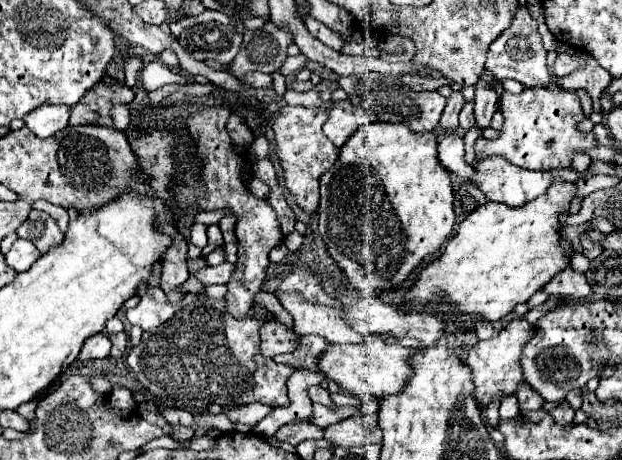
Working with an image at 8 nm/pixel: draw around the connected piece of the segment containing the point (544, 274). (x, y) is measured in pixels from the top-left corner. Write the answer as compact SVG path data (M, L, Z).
M555 177L545 195L539 195L523 207L493 201L477 205L477 209L461 221L445 253L421 271L415 287L405 293L411 305L401 305L401 309L423 309L447 297L449 303L457 305L465 315L483 317L487 321L503 319L517 303L527 303L533 293L543 289L555 273L569 267L569 253L561 247L563 225L559 215L569 215L575 195L575 183Z

